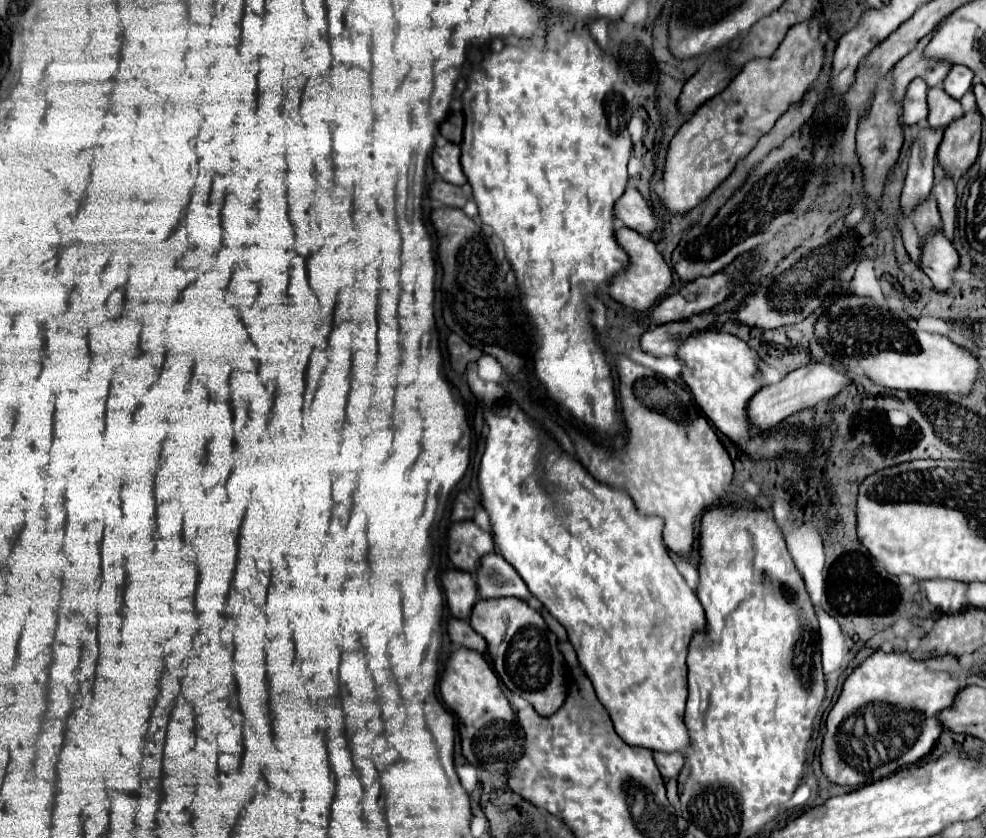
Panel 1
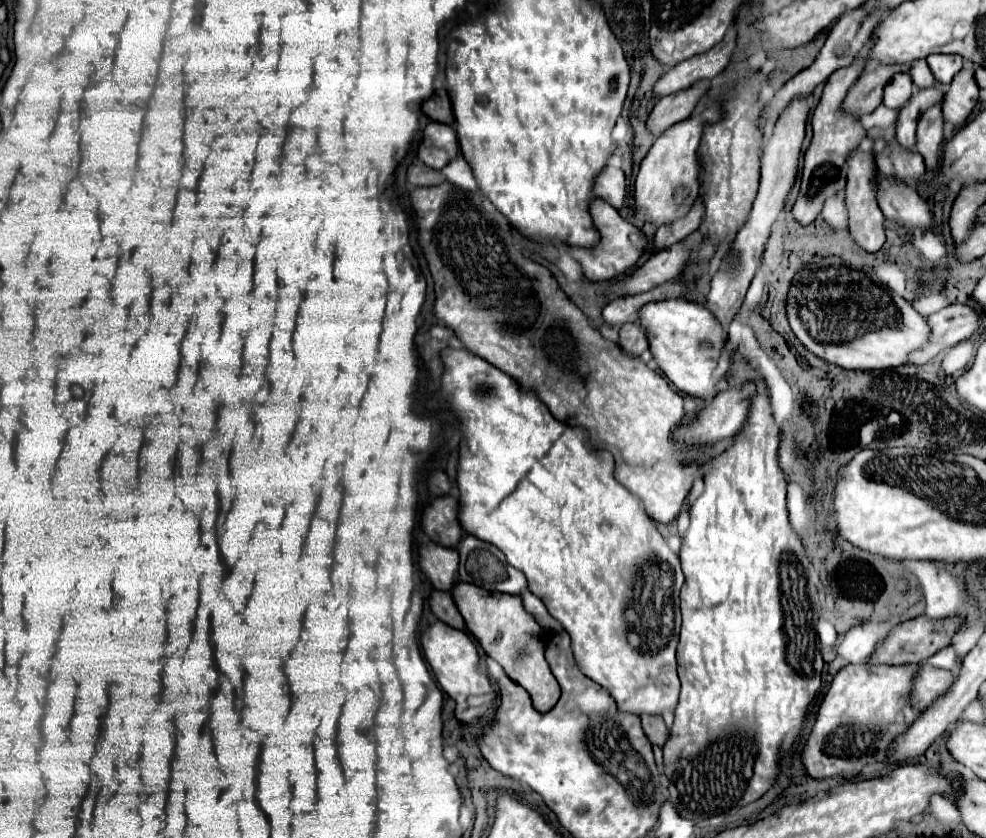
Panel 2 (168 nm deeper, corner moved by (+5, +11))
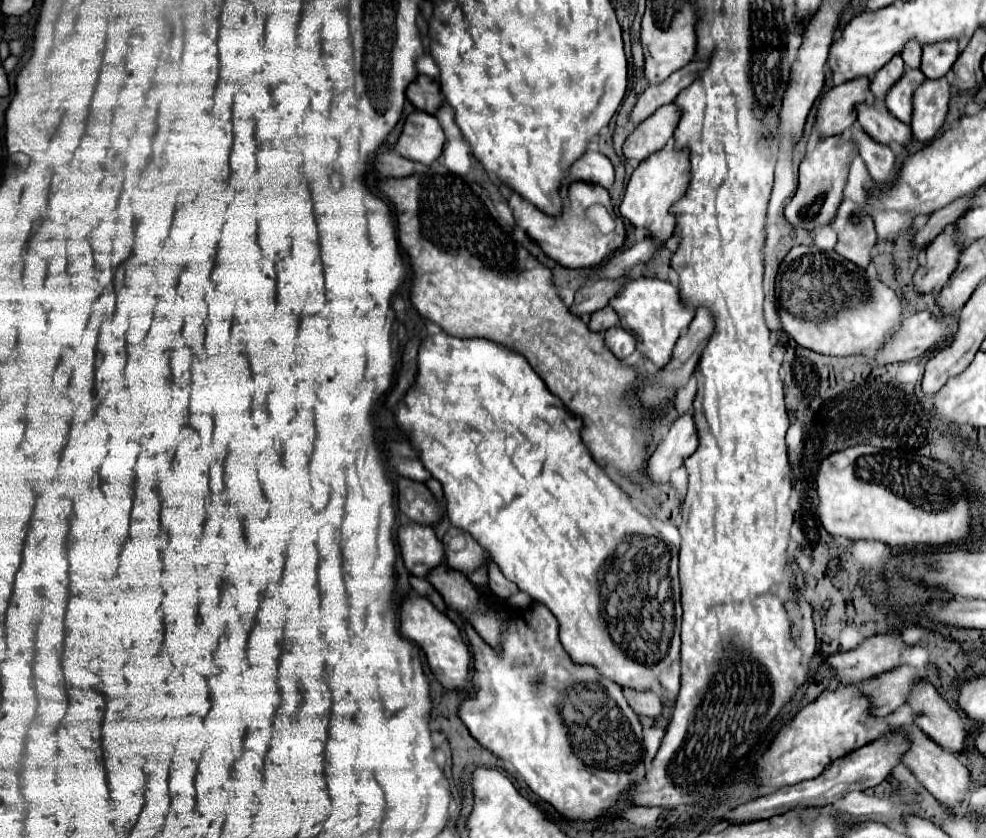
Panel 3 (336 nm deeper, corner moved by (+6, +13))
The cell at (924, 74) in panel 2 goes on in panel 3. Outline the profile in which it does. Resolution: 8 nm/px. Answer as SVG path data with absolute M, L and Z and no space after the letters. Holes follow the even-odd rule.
M909 41L905 45L905 49L901 51L901 57L903 57L907 67L919 69L919 65L921 65L921 45L917 41Z

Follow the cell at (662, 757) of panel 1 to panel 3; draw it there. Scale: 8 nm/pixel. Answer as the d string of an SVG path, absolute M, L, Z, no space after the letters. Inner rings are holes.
M623 689L627 703L633 707L633 711L637 711L639 715L649 715L649 717L657 717L661 715L661 699L653 693L653 691L633 691L633 689Z

